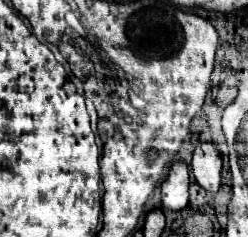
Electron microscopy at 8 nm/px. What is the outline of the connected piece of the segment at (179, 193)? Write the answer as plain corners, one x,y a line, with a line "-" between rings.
174,162
166,180
162,182
162,206
168,210
182,210
188,206
188,166

